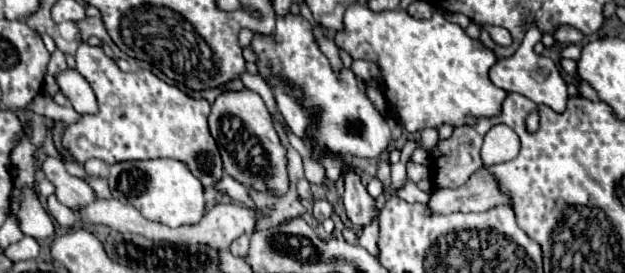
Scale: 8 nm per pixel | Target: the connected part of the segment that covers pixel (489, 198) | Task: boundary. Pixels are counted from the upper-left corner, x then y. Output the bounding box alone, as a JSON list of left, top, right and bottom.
[427,167,511,213]

